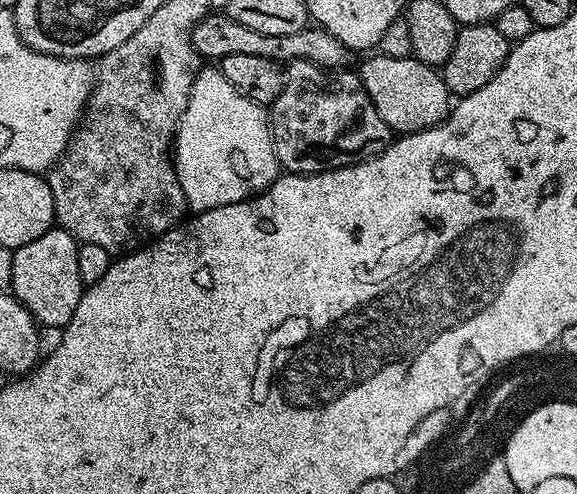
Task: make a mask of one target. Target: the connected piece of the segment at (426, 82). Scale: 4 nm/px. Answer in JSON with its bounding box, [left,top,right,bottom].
[360,55,452,134]

